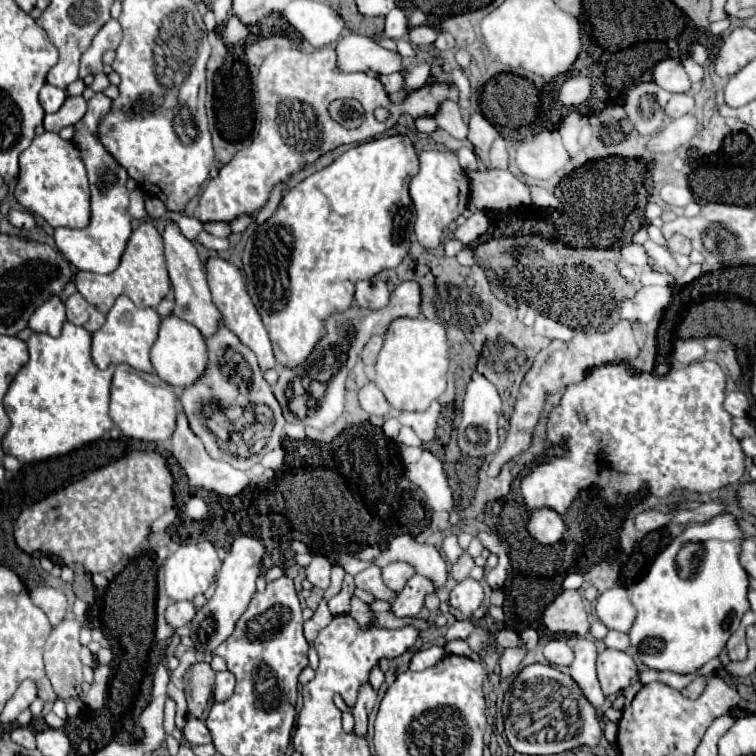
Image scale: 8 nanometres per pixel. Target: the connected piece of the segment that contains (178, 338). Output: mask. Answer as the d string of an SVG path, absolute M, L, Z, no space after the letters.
M170 315L160 325L158 339L150 351L150 361L152 361L156 375L160 375L160 379L164 379L168 385L176 389L184 389L196 383L200 375L204 375L208 367L208 349L206 349L202 333L194 325Z

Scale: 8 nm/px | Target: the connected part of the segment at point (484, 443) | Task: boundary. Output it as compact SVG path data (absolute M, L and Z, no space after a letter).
M474 375L472 381L466 387L466 397L464 397L464 407L462 407L462 423L458 427L458 447L462 453L470 457L488 457L496 453L498 449L498 415L502 411L502 401L496 391L496 387L484 377L484 375Z

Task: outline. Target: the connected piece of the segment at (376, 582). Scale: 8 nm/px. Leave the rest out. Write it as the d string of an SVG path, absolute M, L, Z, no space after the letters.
M370 565L368 569L360 571L354 577L354 581L356 581L356 587L372 593L376 599L386 599L386 601L394 601L396 599L396 593L388 591L388 587L384 587L382 569L378 565Z

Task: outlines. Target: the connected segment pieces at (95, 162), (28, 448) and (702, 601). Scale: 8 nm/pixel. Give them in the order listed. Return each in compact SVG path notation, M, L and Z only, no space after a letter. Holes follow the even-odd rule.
M96 93L88 101L88 111L80 123L76 123L76 135L74 145L82 153L82 161L88 171L90 191L92 191L92 219L86 229L66 229L58 227L54 231L54 241L60 249L60 253L78 269L92 271L92 273L112 273L124 255L126 243L130 239L130 213L128 213L128 189L126 179L128 173L112 159L112 155L102 147L102 143L96 139L96 127L102 115L110 111L110 99L102 93Z
M70 321L64 323L60 337L50 337L46 333L32 333L28 343L30 361L18 371L4 395L4 409L10 417L10 429L4 435L2 447L6 455L14 455L22 463L34 463L48 457L66 455L80 449L86 443L102 439L102 435L114 425L108 415L108 395L114 375L114 367L98 369L90 357L92 335Z
M720 513L704 523L690 523L672 543L658 553L658 557L648 567L646 575L628 587L632 605L638 611L638 617L630 629L630 641L638 661L654 671L674 671L674 673L692 673L700 669L710 659L718 657L724 649L730 635L738 629L742 615L748 611L748 573L740 563L740 547L744 541L744 531L738 525L738 519L732 513ZM686 543L702 545L700 559L696 559L688 577L680 577L680 565L676 561L678 551Z

